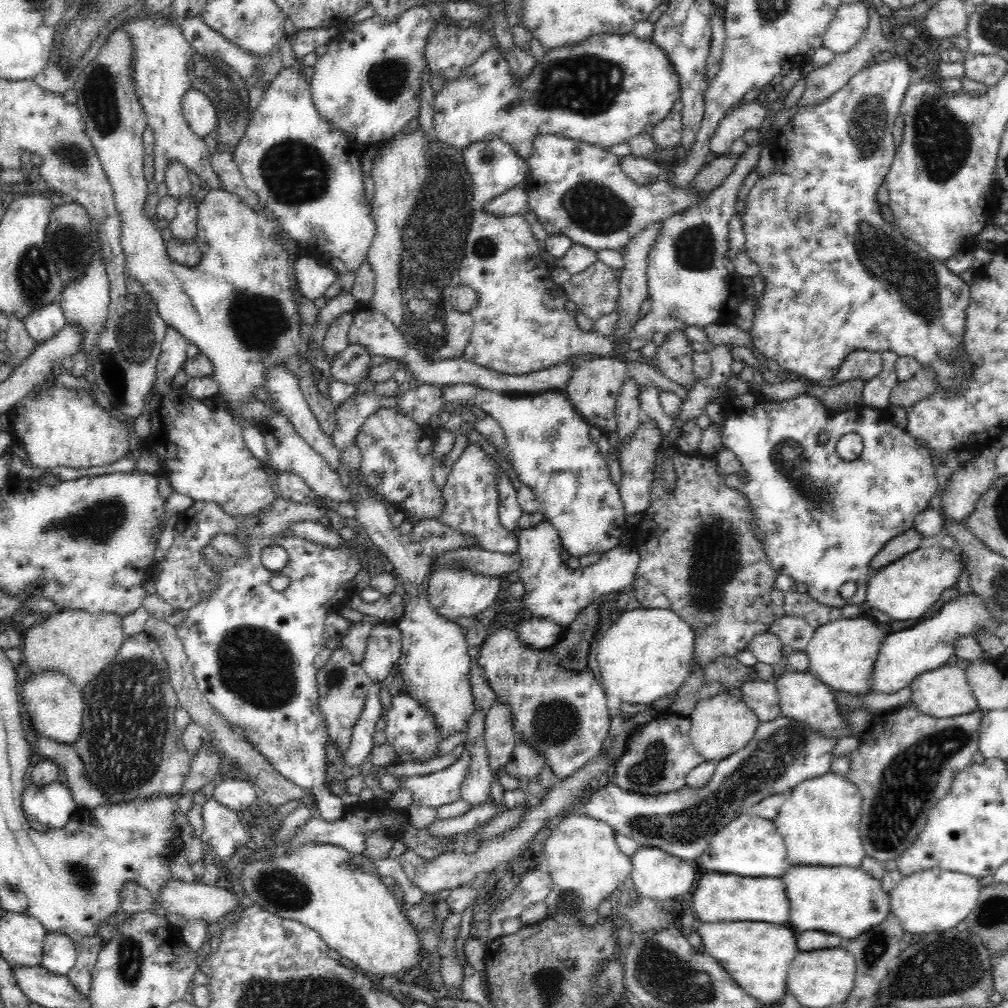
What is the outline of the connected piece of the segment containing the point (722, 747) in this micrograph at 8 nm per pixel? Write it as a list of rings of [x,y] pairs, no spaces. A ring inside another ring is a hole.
[[[720,692],[710,699],[700,699],[689,719],[692,746],[704,757],[704,760],[715,762],[742,750],[754,738],[755,730],[760,723],[743,699],[730,697],[725,692]]]

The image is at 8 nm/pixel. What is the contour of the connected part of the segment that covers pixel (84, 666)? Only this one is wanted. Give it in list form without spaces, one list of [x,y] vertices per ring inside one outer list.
[[[58,610],[40,625],[32,625],[22,630],[23,644],[20,646],[26,657],[26,665],[32,675],[44,672],[62,673],[70,682],[82,689],[89,686],[95,678],[114,661],[125,640],[122,627],[123,618],[116,613],[88,613],[88,611]]]

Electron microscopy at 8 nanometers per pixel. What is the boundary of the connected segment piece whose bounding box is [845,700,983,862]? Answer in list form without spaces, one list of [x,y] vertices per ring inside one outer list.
[[[910,700],[906,704],[876,717],[872,726],[866,732],[859,735],[861,739],[859,742],[859,748],[849,752],[848,754],[851,763],[850,770],[845,774],[845,777],[860,789],[862,795],[863,816],[862,824],[860,825],[860,838],[866,855],[870,858],[875,858],[880,862],[885,862],[886,860],[896,860],[904,854],[906,849],[914,845],[917,841],[918,835],[924,830],[924,827],[928,822],[928,817],[931,810],[936,807],[936,804],[938,804],[942,798],[945,798],[946,794],[948,794],[954,777],[961,770],[967,769],[968,766],[973,763],[973,756],[979,750],[979,732],[982,719],[983,711],[980,711],[979,709],[968,714],[960,714],[960,716],[936,718],[920,712],[918,708],[916,708],[916,705]]]

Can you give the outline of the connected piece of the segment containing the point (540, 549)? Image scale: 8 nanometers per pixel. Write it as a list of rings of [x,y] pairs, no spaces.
[[[539,518],[527,521],[517,540],[517,552],[522,557],[522,566],[517,572],[521,582],[526,585],[526,595],[522,598],[526,612],[532,614],[532,619],[553,620],[564,628],[574,622],[579,614],[600,596],[627,591],[640,561],[630,538],[626,538],[617,548],[602,554],[596,565],[586,570],[571,572],[560,560],[562,545],[558,531],[552,523]]]

